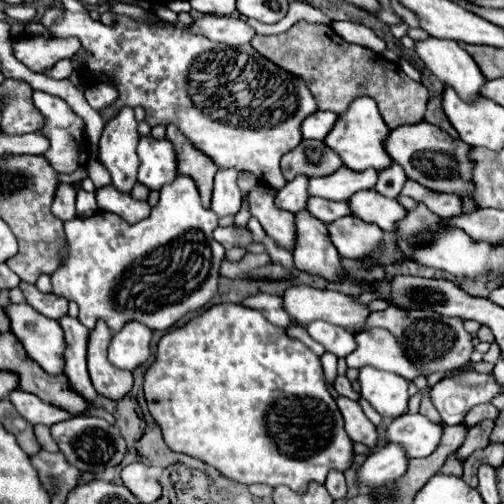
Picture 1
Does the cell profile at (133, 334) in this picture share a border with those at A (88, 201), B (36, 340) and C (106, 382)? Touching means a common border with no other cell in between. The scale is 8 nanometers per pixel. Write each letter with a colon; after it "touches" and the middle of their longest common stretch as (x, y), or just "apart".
A: apart
B: apart
C: touches (108, 358)

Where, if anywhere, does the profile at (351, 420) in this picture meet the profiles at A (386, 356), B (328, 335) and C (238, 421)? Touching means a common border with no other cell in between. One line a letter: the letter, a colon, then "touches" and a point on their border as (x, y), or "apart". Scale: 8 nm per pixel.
A: apart
B: apart
C: touches (343, 421)

